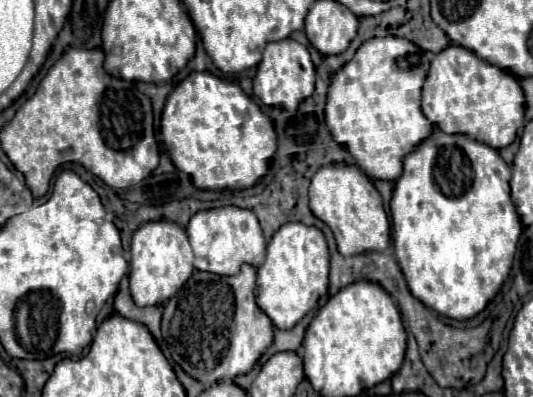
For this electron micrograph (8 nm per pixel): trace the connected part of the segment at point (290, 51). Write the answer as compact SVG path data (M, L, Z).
M283 39L269 43L263 51L263 61L257 67L257 75L253 79L253 93L265 103L273 107L281 107L287 111L297 111L299 103L303 103L315 91L315 67L309 51L293 41Z

